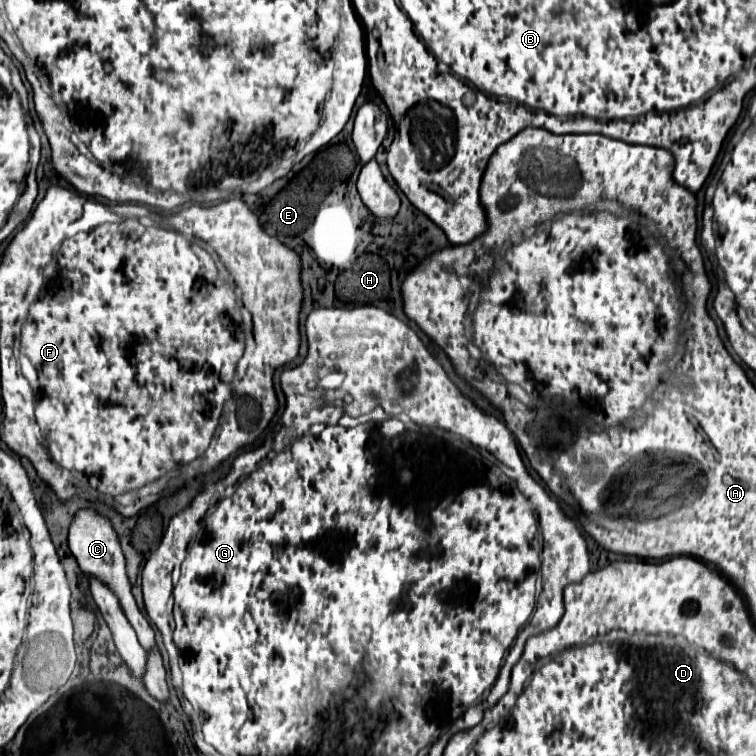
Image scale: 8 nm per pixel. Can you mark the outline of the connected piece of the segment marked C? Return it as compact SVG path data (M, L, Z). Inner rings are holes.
M80 510L72 524L70 524L70 536L68 536L68 544L70 544L70 550L74 554L74 558L78 560L78 566L80 570L90 576L90 578L98 578L100 582L104 582L118 598L128 622L132 624L132 628L136 630L138 634L138 642L142 644L142 648L146 652L154 650L156 648L156 640L154 640L154 630L152 626L148 624L148 620L142 616L142 612L138 610L136 606L136 600L132 596L132 590L130 590L130 580L126 576L126 560L124 560L124 554L122 554L122 548L120 548L120 542L118 542L118 536L110 524L110 520L98 516L94 510Z

